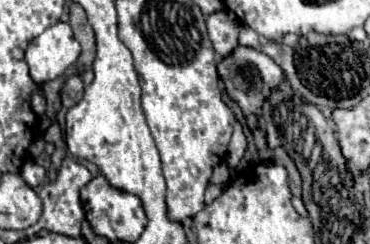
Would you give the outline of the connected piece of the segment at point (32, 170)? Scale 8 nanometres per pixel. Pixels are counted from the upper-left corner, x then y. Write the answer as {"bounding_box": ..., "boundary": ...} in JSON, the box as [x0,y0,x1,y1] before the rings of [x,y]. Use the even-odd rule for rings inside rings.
{"bounding_box":[19,161,46,187],"boundary":[[[27,161],[23,167],[21,167],[21,171],[19,171],[19,175],[23,177],[23,181],[29,185],[29,187],[37,187],[37,185],[41,185],[46,179],[46,170],[44,167],[33,163],[33,161]]]}

